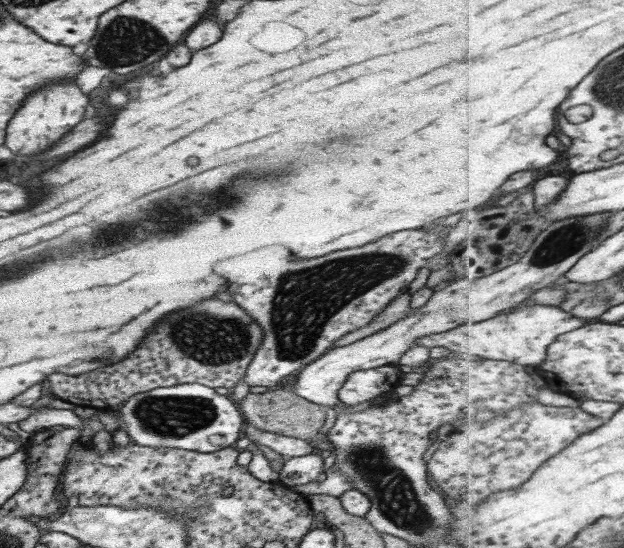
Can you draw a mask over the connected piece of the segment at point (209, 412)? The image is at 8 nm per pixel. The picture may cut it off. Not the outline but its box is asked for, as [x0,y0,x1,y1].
[117,384,246,452]

